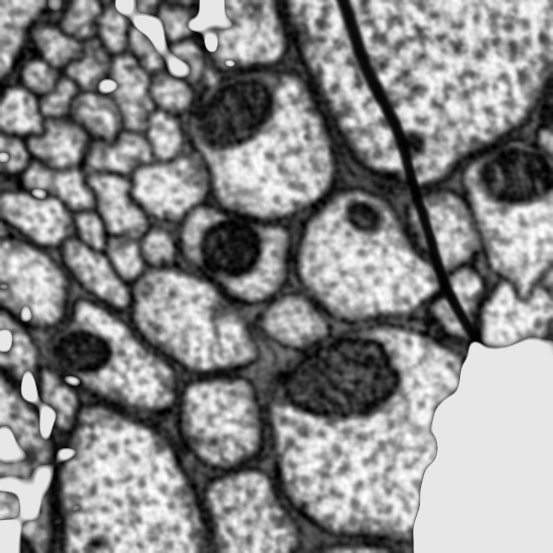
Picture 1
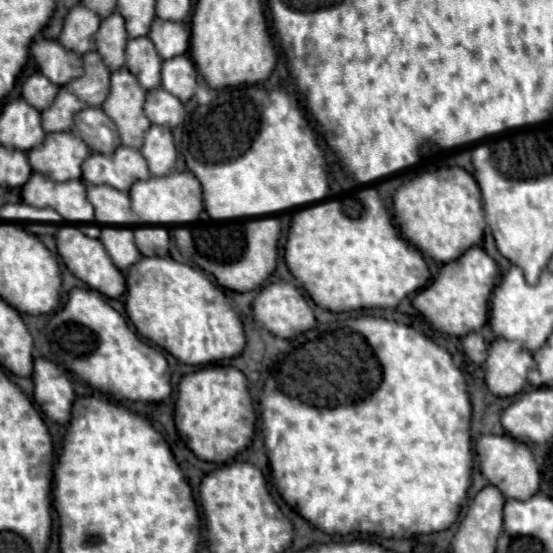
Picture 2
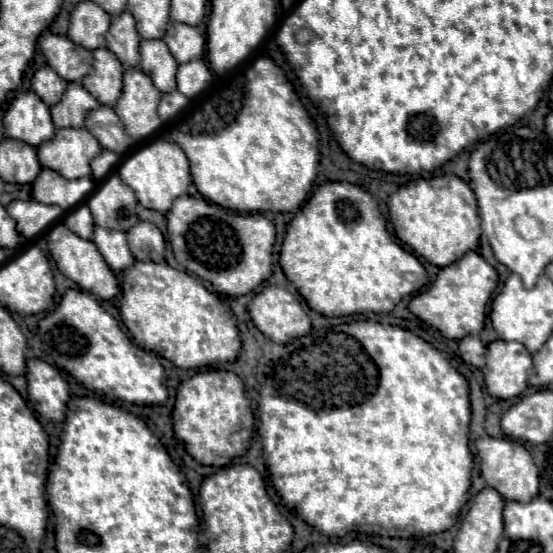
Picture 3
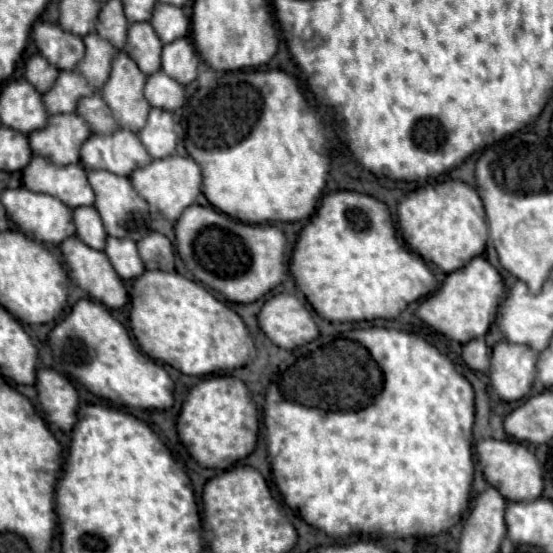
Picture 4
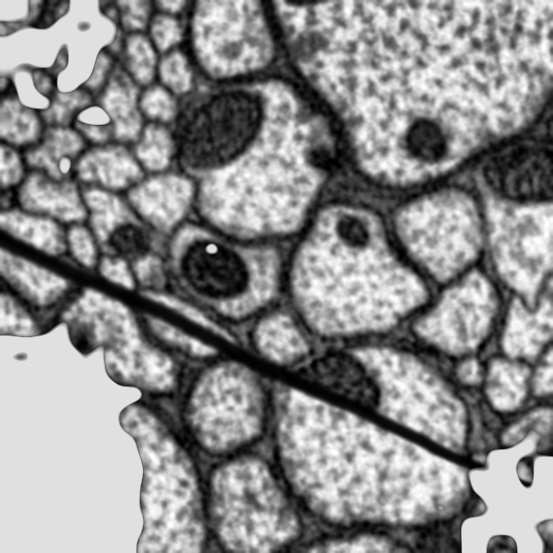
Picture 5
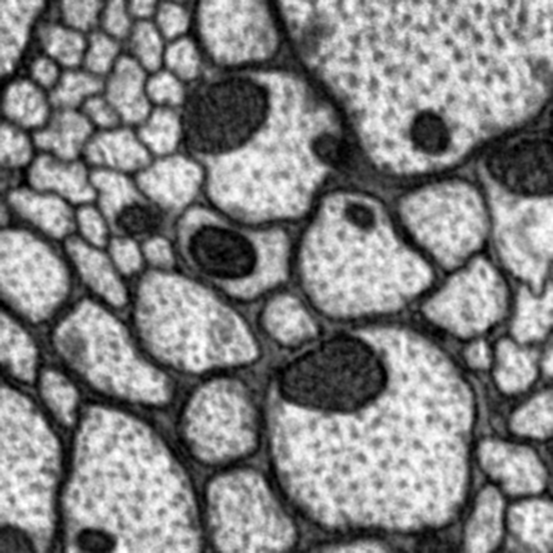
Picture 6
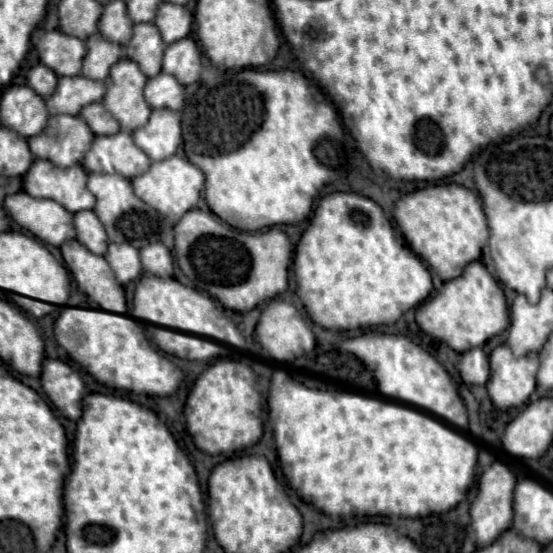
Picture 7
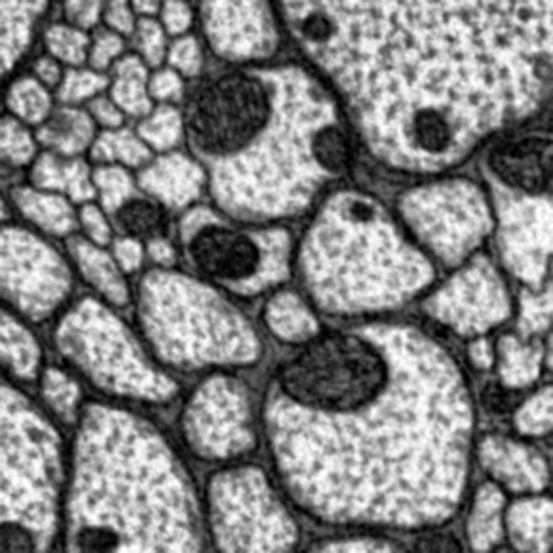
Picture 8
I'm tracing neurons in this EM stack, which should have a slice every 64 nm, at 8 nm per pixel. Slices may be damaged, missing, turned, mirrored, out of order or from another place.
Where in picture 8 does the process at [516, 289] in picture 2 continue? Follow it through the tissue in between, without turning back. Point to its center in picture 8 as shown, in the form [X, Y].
[536, 312]

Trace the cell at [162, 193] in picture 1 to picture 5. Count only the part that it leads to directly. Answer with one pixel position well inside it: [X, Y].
[165, 199]

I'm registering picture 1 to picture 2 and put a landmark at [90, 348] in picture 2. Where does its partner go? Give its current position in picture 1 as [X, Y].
[97, 358]

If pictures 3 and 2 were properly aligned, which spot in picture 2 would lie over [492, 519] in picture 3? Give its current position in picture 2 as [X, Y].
[493, 515]

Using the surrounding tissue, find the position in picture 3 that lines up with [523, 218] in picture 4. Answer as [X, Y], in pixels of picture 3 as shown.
[517, 212]

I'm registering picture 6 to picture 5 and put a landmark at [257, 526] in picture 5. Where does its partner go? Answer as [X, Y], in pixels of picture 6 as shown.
[253, 536]

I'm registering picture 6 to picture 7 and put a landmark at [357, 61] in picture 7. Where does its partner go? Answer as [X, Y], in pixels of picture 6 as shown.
[359, 56]

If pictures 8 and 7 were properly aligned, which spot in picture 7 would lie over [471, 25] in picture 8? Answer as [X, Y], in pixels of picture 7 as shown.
[470, 28]

